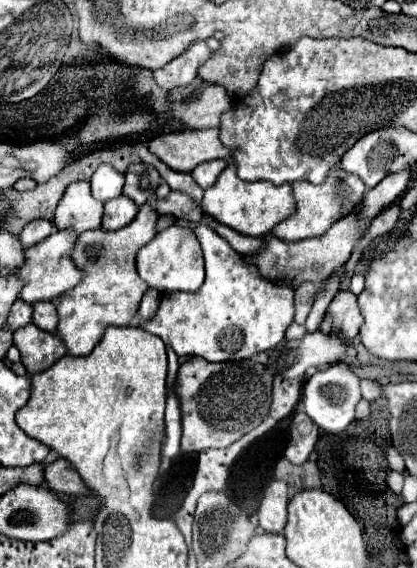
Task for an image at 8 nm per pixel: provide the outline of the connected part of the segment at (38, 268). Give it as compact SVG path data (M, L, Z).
M72 229L56 231L50 237L46 237L46 241L40 241L38 245L32 245L30 249L24 251L24 263L16 273L16 277L24 281L20 293L22 301L28 301L30 305L36 301L56 301L62 293L66 293L68 289L76 287L82 281L84 273L76 269L74 261L70 259L70 249L74 249L76 237L78 235Z

